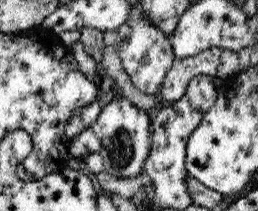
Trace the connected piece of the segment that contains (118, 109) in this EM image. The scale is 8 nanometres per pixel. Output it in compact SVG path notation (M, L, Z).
M118 93L103 106L94 123L82 129L78 137L69 140L70 156L83 159L91 154L98 154L103 159L105 172L119 178L142 174L152 145L152 121L153 114Z

